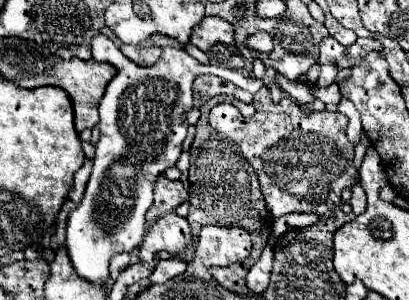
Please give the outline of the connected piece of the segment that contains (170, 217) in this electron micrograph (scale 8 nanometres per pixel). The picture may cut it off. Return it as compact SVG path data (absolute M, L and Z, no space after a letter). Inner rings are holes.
M168 213L164 215L164 223L162 221L152 223L148 235L138 247L138 259L152 261L154 255L160 251L168 251L170 255L180 255L186 245L192 245L188 221L176 213Z

